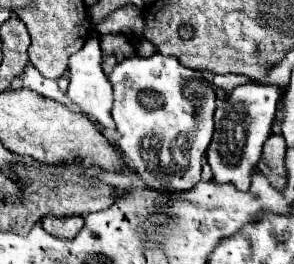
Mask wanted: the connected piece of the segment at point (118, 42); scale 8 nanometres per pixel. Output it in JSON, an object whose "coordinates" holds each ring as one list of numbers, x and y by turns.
{"coordinates":[[102,35,100,37,100,47,104,55,116,55,118,59,132,57,136,53,134,45,126,35]]}

